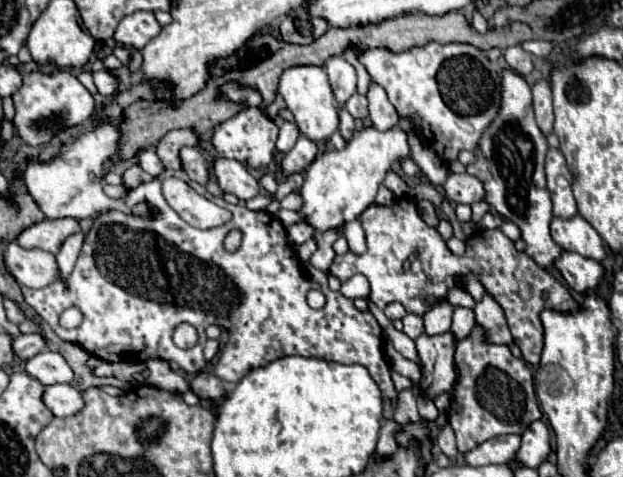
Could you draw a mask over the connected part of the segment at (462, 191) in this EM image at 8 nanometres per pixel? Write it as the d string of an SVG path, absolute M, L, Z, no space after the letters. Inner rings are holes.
M453 173L453 175L445 181L443 189L445 189L447 199L453 201L453 203L473 205L473 203L477 203L477 201L481 201L481 199L485 197L485 187L483 187L483 183L481 183L477 177L469 175L469 173L463 173L463 175Z

